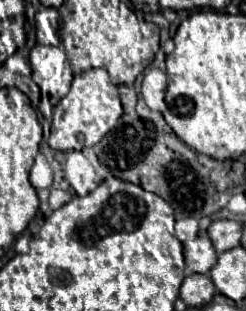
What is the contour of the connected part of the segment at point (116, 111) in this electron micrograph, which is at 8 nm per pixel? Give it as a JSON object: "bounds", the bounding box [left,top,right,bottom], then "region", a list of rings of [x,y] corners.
{"bounds":[49,68,123,150],"region":[[[91,68],[73,78],[69,94],[55,106],[55,116],[51,122],[49,146],[55,150],[76,150],[89,148],[97,144],[123,114],[123,107],[117,92],[117,86],[111,84],[107,72],[103,68]]]}

